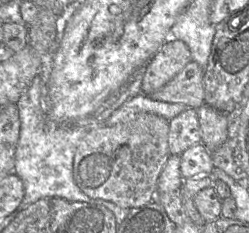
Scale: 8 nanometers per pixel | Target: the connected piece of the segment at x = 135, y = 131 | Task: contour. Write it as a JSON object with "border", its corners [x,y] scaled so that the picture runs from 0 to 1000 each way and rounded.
{"border":[[[562,481],[462,541],[378,541],[329,597],[297,665],[293,764],[369,854],[414,854],[530,897],[627,850],[639,755],[683,678],[679,519],[631,489]]]}

